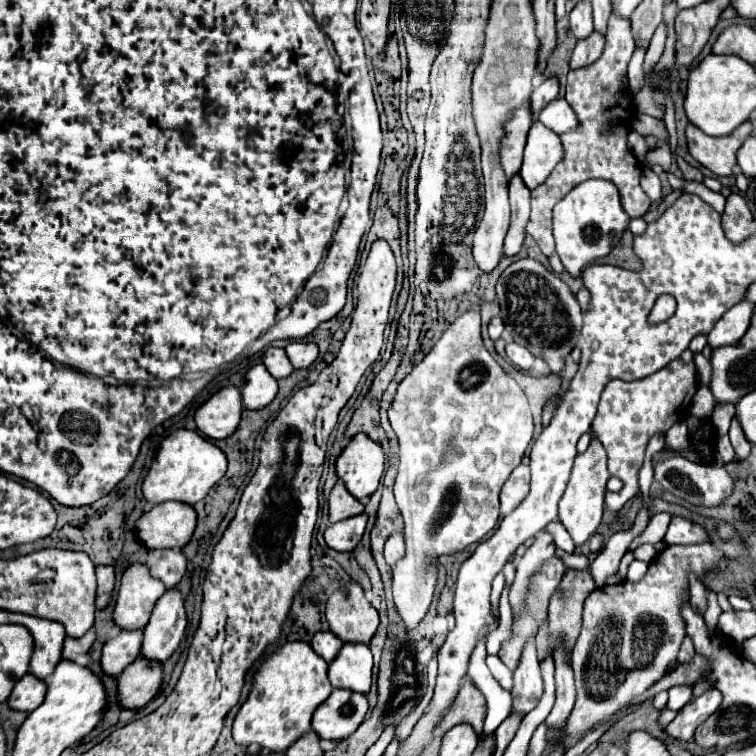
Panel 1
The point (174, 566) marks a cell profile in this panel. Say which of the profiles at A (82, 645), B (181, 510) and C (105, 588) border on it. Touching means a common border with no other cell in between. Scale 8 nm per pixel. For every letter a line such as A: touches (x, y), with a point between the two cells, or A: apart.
A: apart
B: touches (172, 548)
C: apart

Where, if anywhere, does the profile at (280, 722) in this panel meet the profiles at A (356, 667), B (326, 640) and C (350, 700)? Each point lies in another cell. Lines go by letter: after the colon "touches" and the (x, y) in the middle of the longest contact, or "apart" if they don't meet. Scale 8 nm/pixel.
A: touches (328, 677)
B: touches (317, 654)
C: touches (318, 706)

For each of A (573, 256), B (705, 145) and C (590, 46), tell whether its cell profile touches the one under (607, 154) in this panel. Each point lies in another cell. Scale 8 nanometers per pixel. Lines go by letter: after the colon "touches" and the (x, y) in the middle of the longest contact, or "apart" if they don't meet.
A: touches (573, 188)
B: apart
C: touches (595, 60)

